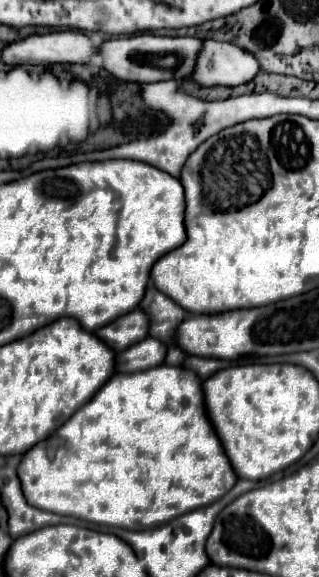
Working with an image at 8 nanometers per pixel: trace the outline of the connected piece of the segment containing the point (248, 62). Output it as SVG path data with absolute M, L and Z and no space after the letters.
M206 40L192 78L202 86L240 86L262 72L258 58L230 42Z

